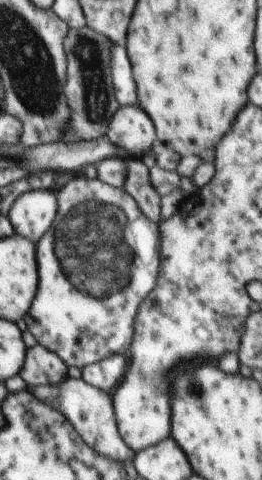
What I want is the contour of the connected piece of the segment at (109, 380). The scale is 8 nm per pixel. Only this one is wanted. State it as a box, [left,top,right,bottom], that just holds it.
[81,353,127,392]

